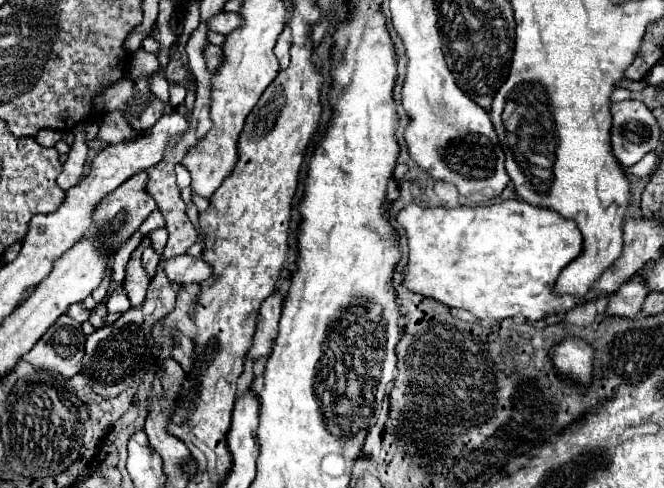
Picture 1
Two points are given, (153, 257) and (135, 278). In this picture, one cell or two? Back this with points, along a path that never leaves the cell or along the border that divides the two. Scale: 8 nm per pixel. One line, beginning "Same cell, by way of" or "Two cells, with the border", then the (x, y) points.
Two cells, with the border (150, 279), (147, 276), (147, 271), (143, 268), (143, 265), (141, 264), (141, 254), (143, 253), (143, 250), (145, 248), (151, 247)

